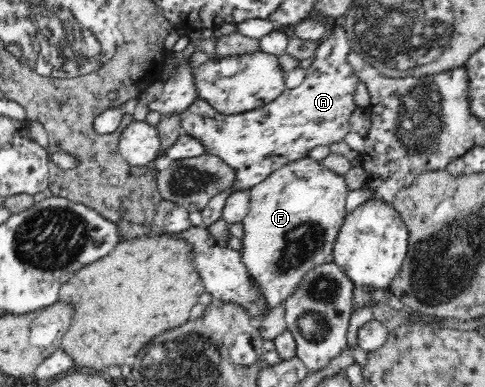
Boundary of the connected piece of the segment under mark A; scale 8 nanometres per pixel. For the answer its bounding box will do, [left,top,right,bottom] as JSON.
[181,23,361,226]

